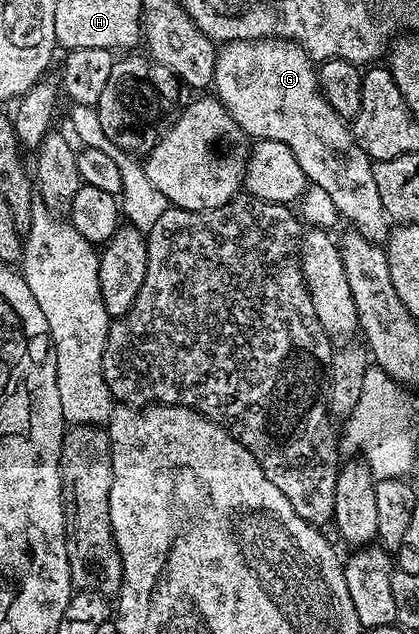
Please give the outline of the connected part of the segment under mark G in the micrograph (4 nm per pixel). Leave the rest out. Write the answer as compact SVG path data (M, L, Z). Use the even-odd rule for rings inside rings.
M273 37L271 39L235 39L232 43L225 43L217 50L216 68L214 69L214 95L219 99L220 103L230 113L230 117L234 117L234 121L244 130L245 135L253 140L265 139L266 141L282 141L282 145L286 145L286 149L290 149L290 153L294 153L298 165L302 165L302 173L307 177L309 184L316 184L322 189L326 189L330 193L330 198L337 206L337 213L341 220L349 219L351 226L358 234L369 239L371 243L377 245L387 244L388 233L390 230L390 220L386 209L382 209L382 197L378 197L378 185L374 185L374 173L372 172L373 160L369 159L368 154L356 143L355 137L352 135L352 128L349 120L342 119L338 113L334 113L334 109L326 101L326 97L320 91L320 77L318 74L317 64L305 53L299 45L292 42L291 39L281 39Z

